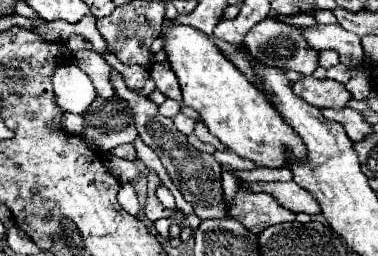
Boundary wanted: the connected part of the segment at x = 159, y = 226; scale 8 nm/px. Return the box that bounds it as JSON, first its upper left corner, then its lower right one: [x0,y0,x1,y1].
[154,211,182,239]

